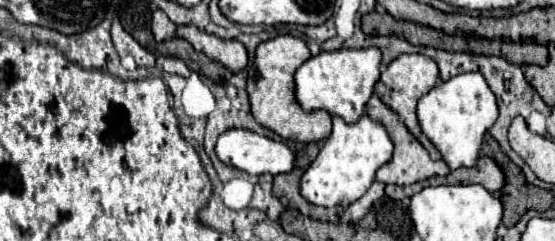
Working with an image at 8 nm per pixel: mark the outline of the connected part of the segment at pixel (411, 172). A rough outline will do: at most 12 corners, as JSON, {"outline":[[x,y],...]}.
{"outline":[[377,95],[367,115],[387,129],[393,159],[377,171],[377,181],[411,185],[447,175],[407,131],[397,113]]}

